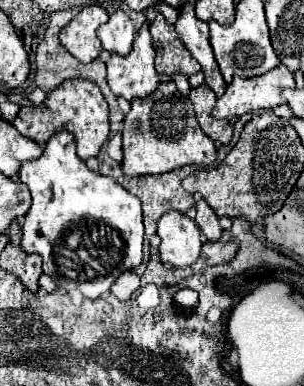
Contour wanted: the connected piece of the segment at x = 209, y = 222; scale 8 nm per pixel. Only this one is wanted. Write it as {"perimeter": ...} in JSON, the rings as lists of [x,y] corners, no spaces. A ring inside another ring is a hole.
{"perimeter":[[[199,200],[199,202],[195,204],[195,208],[197,208],[197,218],[195,218],[195,222],[197,222],[199,230],[201,230],[203,234],[209,234],[207,240],[217,242],[217,240],[221,238],[221,232],[223,232],[221,224],[219,224],[219,218],[217,218],[215,212],[207,206],[207,202],[203,202],[203,200]]]}

